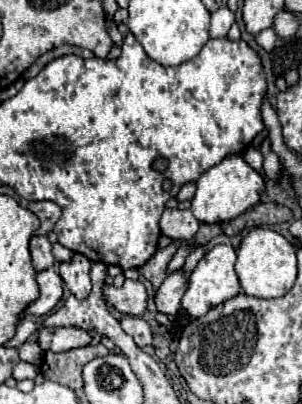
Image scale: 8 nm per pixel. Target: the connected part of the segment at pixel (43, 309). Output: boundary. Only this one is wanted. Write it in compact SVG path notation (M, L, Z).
M46 269L46 271L38 273L36 281L40 285L40 297L32 305L26 307L24 315L28 315L28 313L48 315L62 299L62 277L54 269Z

